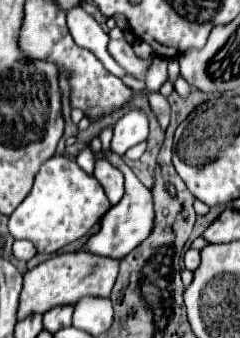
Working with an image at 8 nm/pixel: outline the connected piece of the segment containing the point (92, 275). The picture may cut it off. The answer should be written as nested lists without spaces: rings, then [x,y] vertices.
[[[85,251],[63,253],[47,259],[45,263],[25,273],[25,283],[19,299],[19,319],[31,313],[45,313],[55,305],[75,305],[85,295],[109,297],[119,273],[119,263],[121,261],[111,257],[95,257]]]

